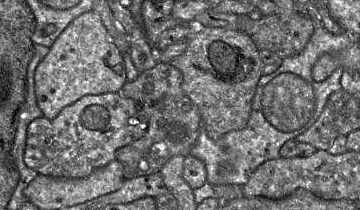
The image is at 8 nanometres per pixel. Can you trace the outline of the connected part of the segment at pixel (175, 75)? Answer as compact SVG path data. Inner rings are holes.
M158 62L122 87L121 96L136 103L139 115L148 126L140 139L116 151L115 160L121 163L125 180L160 173L172 157L190 155L201 130L201 116L195 104L182 90L182 82L183 75L177 68L169 63Z

